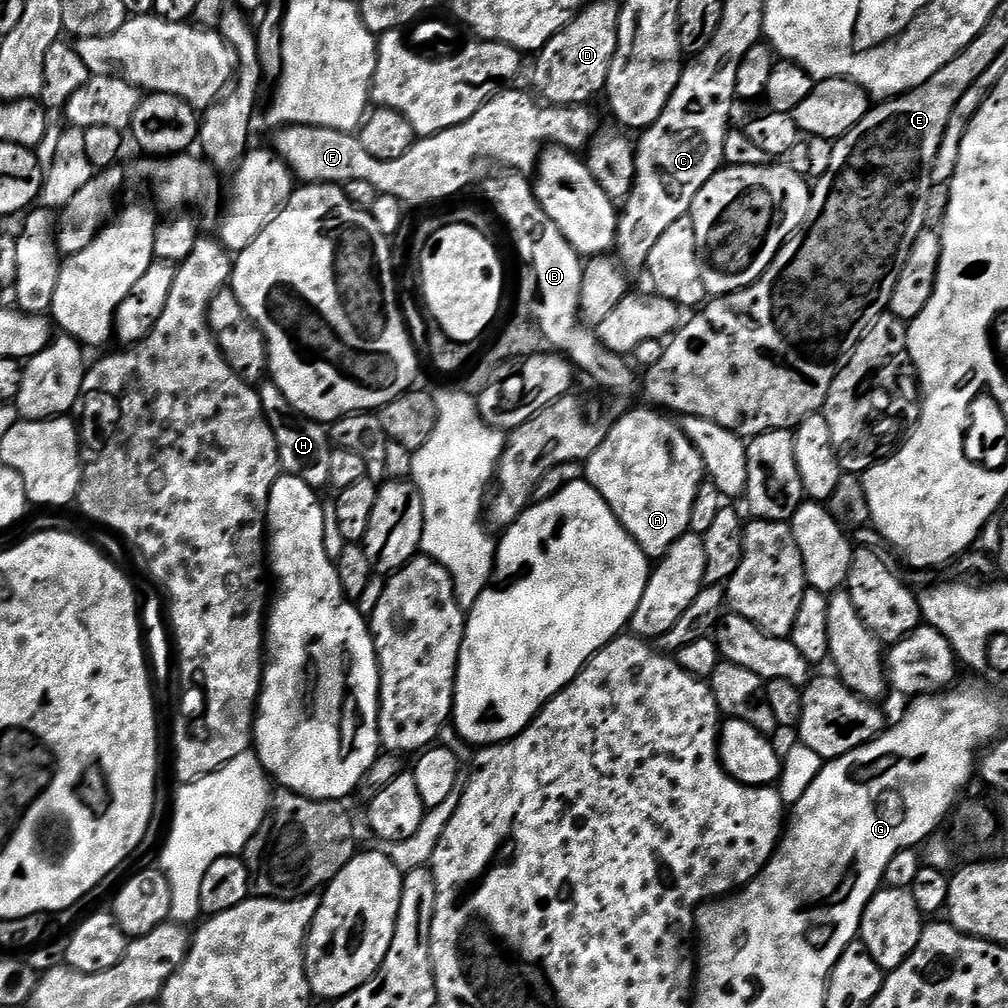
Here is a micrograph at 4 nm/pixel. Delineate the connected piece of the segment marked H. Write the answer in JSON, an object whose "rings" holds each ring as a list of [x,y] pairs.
{"rings":[[[264,382],[259,385],[260,401],[266,422],[270,430],[274,430],[274,438],[278,446],[278,458],[280,467],[287,475],[294,478],[302,478],[312,488],[324,490],[328,488],[330,478],[330,454],[333,450],[333,443],[330,439],[330,432],[319,420],[312,420],[303,416],[278,390],[278,386],[271,382]]]}

